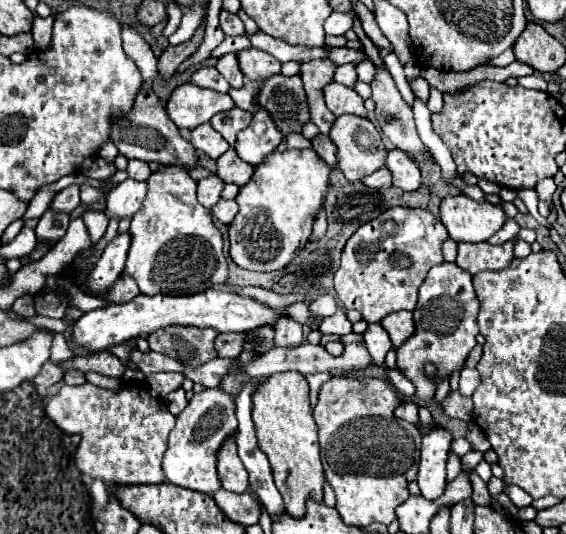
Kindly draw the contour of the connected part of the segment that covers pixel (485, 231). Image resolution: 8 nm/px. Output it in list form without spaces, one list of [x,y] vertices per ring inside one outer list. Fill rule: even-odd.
[[[467,195],[445,197],[441,203],[441,221],[453,241],[479,243],[495,235],[507,221],[501,205],[475,201]]]

